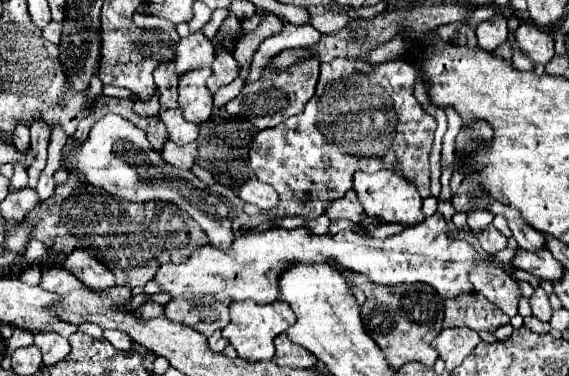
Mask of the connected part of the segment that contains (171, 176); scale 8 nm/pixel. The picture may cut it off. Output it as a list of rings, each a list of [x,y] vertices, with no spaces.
[[[107,114],[105,118],[97,120],[85,144],[77,144],[67,150],[63,164],[65,166],[73,164],[77,174],[83,174],[89,184],[103,188],[121,200],[129,202],[163,200],[177,204],[179,208],[189,212],[193,220],[199,222],[199,226],[207,232],[209,242],[213,246],[227,250],[233,242],[231,220],[243,208],[241,198],[221,184],[205,186],[193,172],[187,170],[179,172],[179,168],[173,168],[167,162],[163,162],[161,154],[157,156],[157,152],[151,148],[145,134],[141,132],[141,128],[133,126],[119,114]]]

